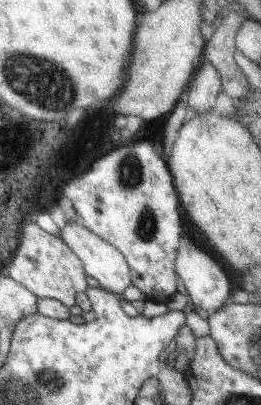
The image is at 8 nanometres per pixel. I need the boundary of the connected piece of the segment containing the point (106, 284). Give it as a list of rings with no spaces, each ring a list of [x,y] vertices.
[[[75,221],[67,222],[65,227],[61,229],[61,239],[80,258],[86,274],[97,280],[102,290],[122,297],[125,289],[132,285],[130,269],[121,251],[111,243],[101,239],[97,234],[93,234],[85,225],[79,225]]]

